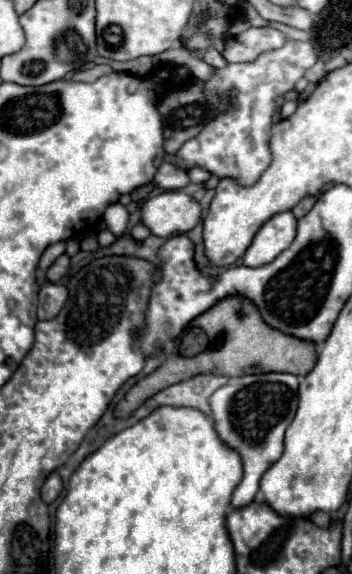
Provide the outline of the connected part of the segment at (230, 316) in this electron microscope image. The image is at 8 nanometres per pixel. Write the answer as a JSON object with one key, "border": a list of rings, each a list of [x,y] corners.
{"border":[[[230,296],[220,300],[208,312],[192,320],[192,324],[208,332],[208,340],[210,340],[208,350],[194,358],[168,358],[150,376],[142,378],[136,386],[132,386],[130,392],[124,396],[124,400],[116,404],[114,408],[116,418],[128,418],[144,400],[152,398],[156,392],[198,374],[220,374],[220,376],[236,378],[236,376],[246,376],[248,372],[256,372],[256,374],[288,372],[288,374],[304,376],[316,364],[316,350],[312,348],[310,342],[302,342],[268,328],[268,324],[264,324],[262,316],[256,312],[256,306],[244,296]]]}

